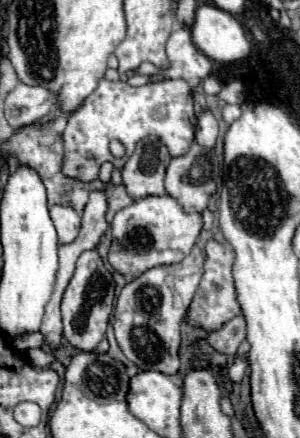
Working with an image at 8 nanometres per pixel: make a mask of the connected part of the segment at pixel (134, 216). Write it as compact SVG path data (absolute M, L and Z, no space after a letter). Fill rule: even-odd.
M170 195L144 197L116 213L112 221L114 241L108 249L108 263L116 273L124 275L128 281L136 279L138 275L142 275L152 267L180 263L196 245L200 227L202 227L202 215L184 213L178 201L172 199Z

